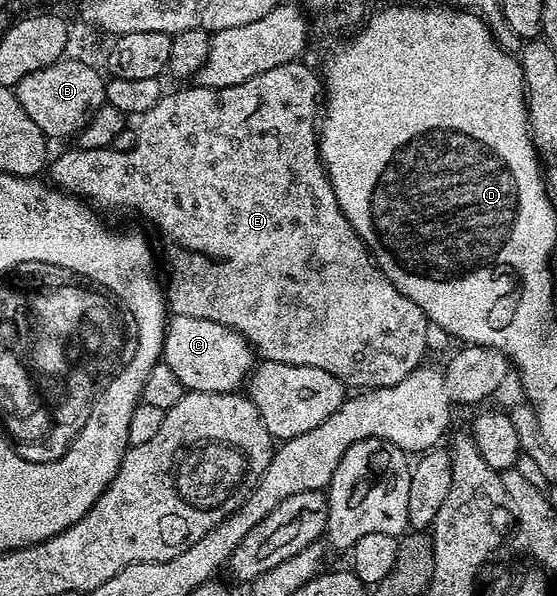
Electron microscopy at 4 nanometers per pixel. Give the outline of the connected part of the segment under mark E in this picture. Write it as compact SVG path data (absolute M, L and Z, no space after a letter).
M297 61L297 62L294 62L294 63L287 63L287 64L286 64L286 65L278 65L278 69L266 69L266 73L258 73L258 77L250 77L250 81L242 81L242 85L230 85L230 86L229 86L229 87L201 87L201 86L199 86L199 85L193 85L193 87L186 87L186 86L190 86L190 85L184 85L184 86L181 86L181 87L184 87L184 88L182 88L182 89L181 89L181 91L172 91L172 92L170 92L170 93L169 93L169 95L168 95L168 92L167 92L167 93L164 93L164 94L161 94L161 96L160 96L160 100L159 100L159 101L158 101L158 105L154 105L154 109L150 109L150 110L149 110L149 111L148 111L148 112L146 112L146 113L145 113L145 115L143 115L143 116L142 116L142 118L141 118L141 119L140 119L140 120L139 120L139 123L138 123L138 134L137 134L137 137L136 137L136 144L135 144L135 145L134 145L134 149L130 149L130 150L129 150L129 151L119 151L119 150L118 150L118 148L116 148L116 147L113 147L113 146L110 146L110 147L103 147L103 148L102 148L102 149L82 149L82 148L81 148L81 147L77 147L77 146L73 146L73 147L72 147L72 148L71 148L71 150L72 150L72 151L64 151L64 152L62 152L62 153L61 153L61 155L60 155L60 156L58 156L58 157L57 157L57 159L56 159L56 156L55 156L55 158L53 158L53 159L52 159L52 160L51 160L51 163L50 163L50 172L51 172L51 171L52 171L52 176L50 176L50 179L51 179L51 182L52 182L52 183L53 183L53 184L55 184L55 186L57 186L57 187L59 187L59 188L61 188L61 189L63 189L63 190L65 190L65 191L67 191L67 192L69 192L69 193L75 193L75 194L77 194L77 195L79 195L79 196L81 196L81 197L87 197L87 198L88 198L88 199L89 199L89 200L91 200L91 202L92 202L92 203L93 203L93 204L96 204L96 203L101 203L101 205L102 205L102 206L104 206L104 207L125 207L125 209L126 209L126 210L128 210L128 211L140 211L140 215L141 215L141 217L142 217L142 218L144 218L144 219L145 219L145 221L146 221L146 222L148 222L148 223L153 223L153 225L154 225L154 226L156 226L156 231L157 231L157 233L158 233L158 234L160 234L160 239L161 239L161 241L162 241L162 242L164 242L164 259L165 259L165 261L166 261L166 262L168 262L168 283L167 283L167 279L166 279L166 302L167 302L167 304L168 304L168 310L169 310L169 312L171 312L171 314L172 314L172 315L181 315L181 316L182 316L182 317L202 317L202 318L203 318L203 319L205 319L205 320L206 320L206 321L218 321L218 323L219 323L219 324L220 324L220 325L226 325L226 326L227 326L227 327L232 327L232 328L233 328L233 329L234 329L234 330L235 330L235 331L237 331L237 332L238 332L238 333L242 333L242 337L246 337L246 338L247 338L247 339L248 339L248 343L249 343L249 344L250 344L250 346L251 346L251 347L252 347L252 350L253 350L253 352L255 352L255 354L256 354L256 355L257 355L257 356L259 356L259 358L260 358L260 359L261 359L261 360L265 360L265 359L269 359L269 360L270 360L270 361L278 361L278 362L279 362L279 363L285 363L285 364L286 364L286 365L314 365L314 369L326 369L326 373L334 373L334 377L338 377L338 381L342 381L342 382L343 382L343 383L344 383L344 386L345 386L345 388L348 388L348 389L371 389L371 388L374 388L374 387L385 387L385 386L386 386L386 385L398 385L398 381L402 381L402 380L403 380L403 379L404 379L404 378L405 378L405 377L407 377L407 376L408 376L408 375L409 375L409 373L411 373L411 371L412 371L412 370L414 370L414 368L415 368L415 367L418 367L418 366L421 366L421 364L423 364L423 363L424 363L424 362L425 362L425 359L424 359L424 350L426 350L426 349L427 349L427 347L428 347L428 330L430 330L430 324L429 324L429 322L428 322L428 318L427 318L427 317L425 317L425 315L424 315L424 314L423 314L423 313L422 313L422 309L421 309L421 308L420 308L420 306L418 306L418 305L417 305L417 304L416 304L416 303L415 303L415 302L414 302L414 301L410 301L410 297L406 297L406 296L405 296L405 295L404 295L404 294L402 294L402 292L401 292L401 291L400 291L400 290L399 290L399 289L398 289L398 288L396 288L396 286L394 286L394 285L393 285L393 283L392 283L392 282L390 282L390 281L389 281L389 279L388 279L388 278L387 278L387 277L385 277L385 276L384 276L384 274L383 274L383 273L381 273L381 272L380 272L380 271L379 271L379 270L378 270L378 269L377 269L377 268L376 268L376 265L375 265L375 263L373 263L373 262L372 262L372 255L371 255L371 254L370 254L370 253L369 253L369 251L368 251L368 247L367 247L367 246L365 246L365 244L364 244L364 243L363 243L363 242L361 242L361 240L360 240L360 238L359 238L359 237L358 237L358 235L357 235L357 234L356 234L356 233L354 233L354 229L353 229L353 228L352 228L352 226L351 226L351 225L350 225L350 223L349 223L349 222L348 222L348 221L346 221L346 217L345 217L345 216L344 216L344 214L343 214L343 213L342 213L342 209L341 209L341 208L340 208L340 206L339 206L339 205L338 205L338 197L334 197L334 189L333 189L333 188L332 188L332 186L331 186L331 185L330 185L330 181L329 181L329 180L328 180L328 173L327 173L327 171L325 171L325 170L324 170L324 162L323 162L323 161L322 161L322 160L320 160L320 145L319 145L319 142L318 142L318 116L319 116L319 115L320 115L320 114L321 114L321 111L322 111L322 79L321 79L321 76L320 76L320 75L319 75L319 74L317 74L317 72L316 72L316 75L315 75L315 73L314 73L314 72L312 72L312 71L311 71L311 69L310 69L310 68L308 68L308 67L307 67L307 65L306 65L306 64L304 64L304 61Z

